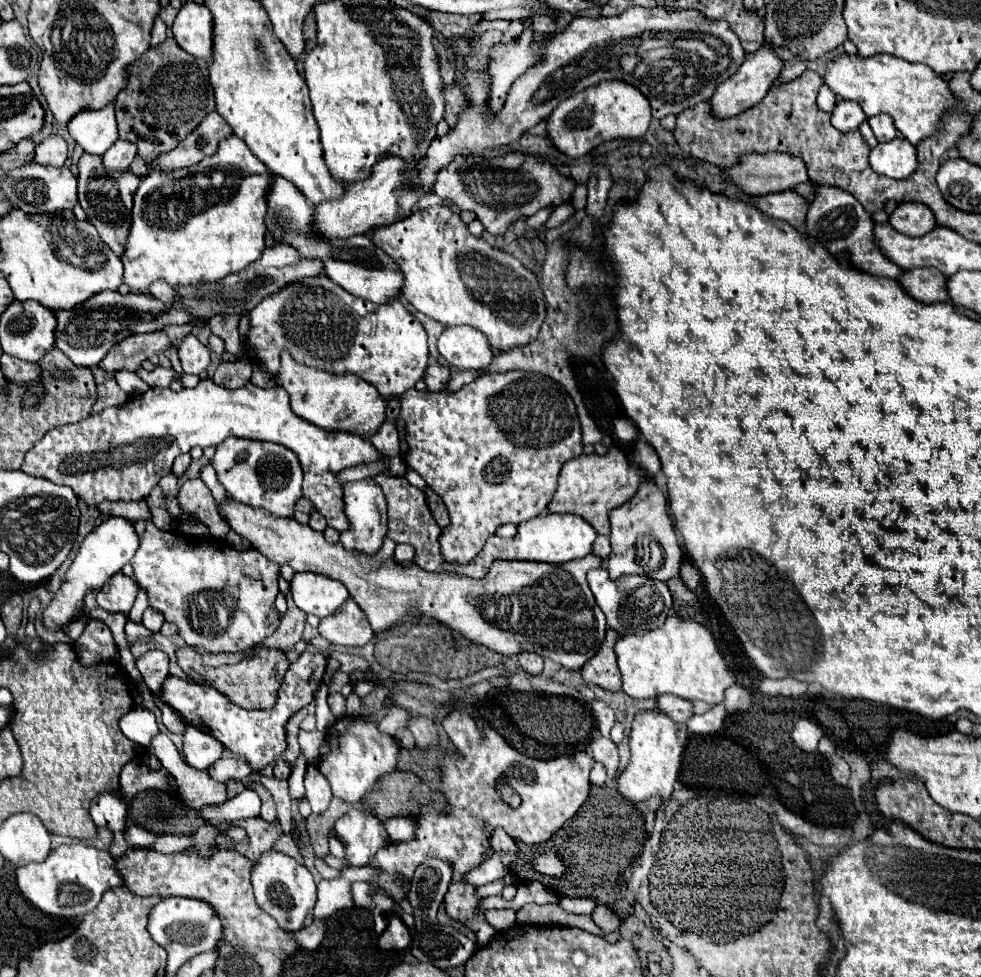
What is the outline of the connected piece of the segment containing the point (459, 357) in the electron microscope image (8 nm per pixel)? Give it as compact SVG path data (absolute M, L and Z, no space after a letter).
M447 326L437 340L437 350L455 370L485 370L493 360L487 338L467 326Z

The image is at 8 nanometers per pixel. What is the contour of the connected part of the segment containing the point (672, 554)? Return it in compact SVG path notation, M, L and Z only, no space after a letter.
M643 482L639 492L625 502L623 506L609 512L611 520L611 556L607 560L607 570L611 578L619 578L623 574L639 574L653 580L667 582L675 574L679 574L679 566L683 560L681 548L677 544L677 536L667 514L667 500L653 482Z

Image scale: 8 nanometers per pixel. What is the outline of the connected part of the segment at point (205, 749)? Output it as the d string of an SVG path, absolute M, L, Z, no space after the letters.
M187 726L183 734L183 752L187 758L187 764L197 770L207 770L215 760L223 756L225 746L209 736L207 732Z

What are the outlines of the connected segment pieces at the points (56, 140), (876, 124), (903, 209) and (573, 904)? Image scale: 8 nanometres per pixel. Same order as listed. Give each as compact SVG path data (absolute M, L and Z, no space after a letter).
M49 136L35 148L35 162L63 166L67 160L67 142L61 136Z
M887 114L871 116L867 122L869 122L869 126L871 126L871 130L879 142L887 142L887 140L897 136L897 130L893 128L893 120Z
M903 202L889 214L889 224L907 236L925 236L935 228L935 216L931 208L921 202Z
M561 898L559 906L573 914L591 914L595 910L597 902L589 900L589 898Z

